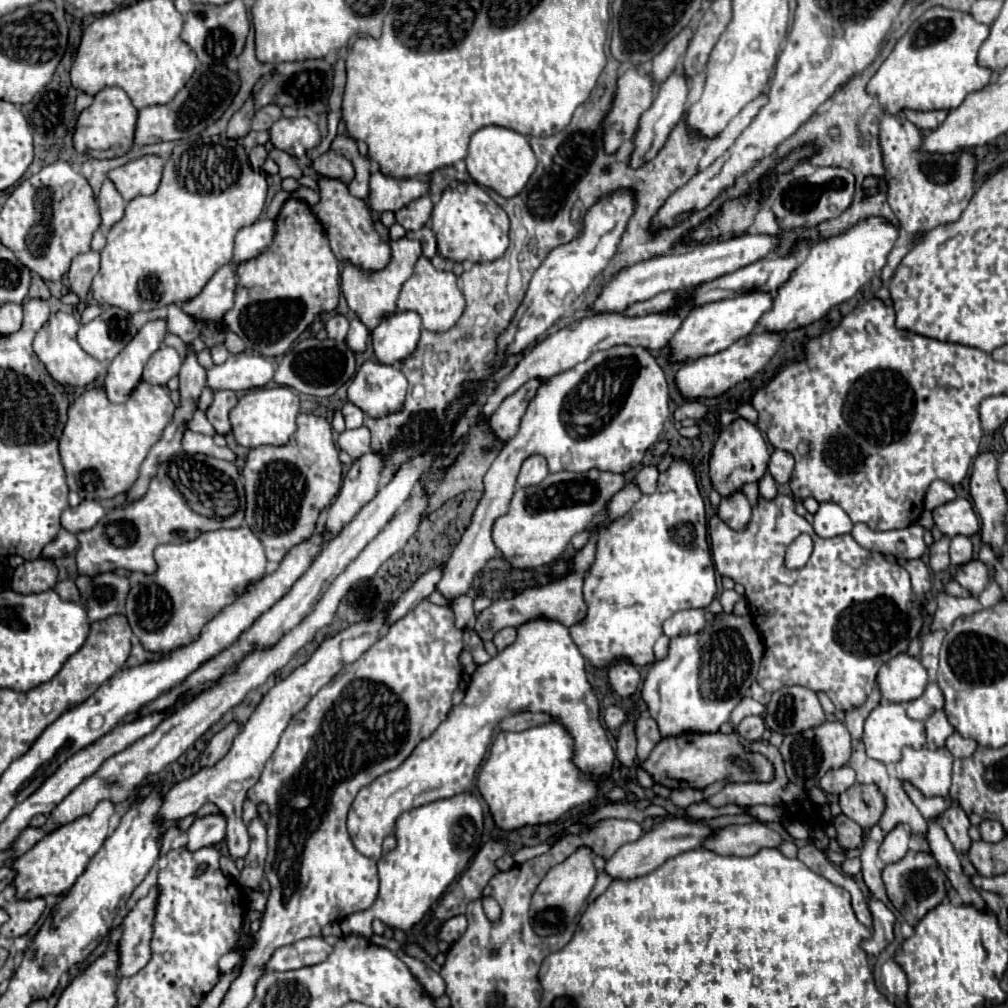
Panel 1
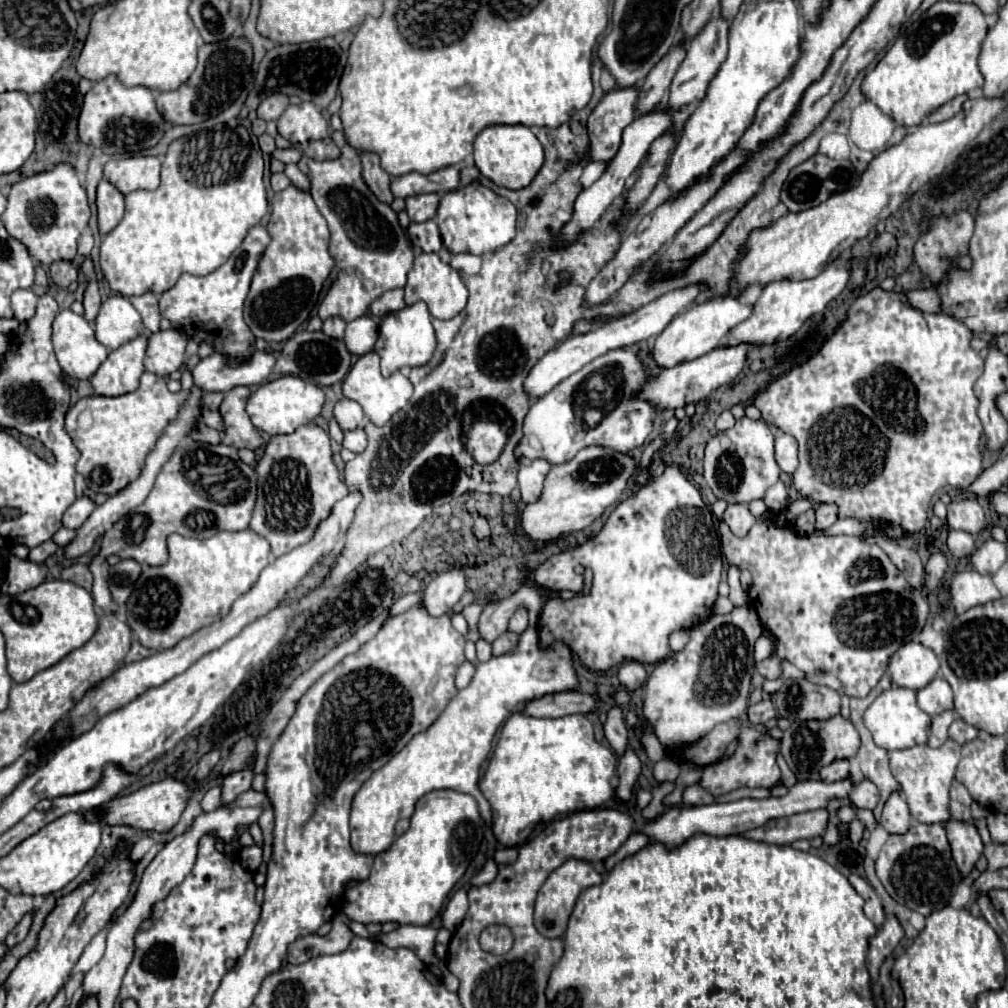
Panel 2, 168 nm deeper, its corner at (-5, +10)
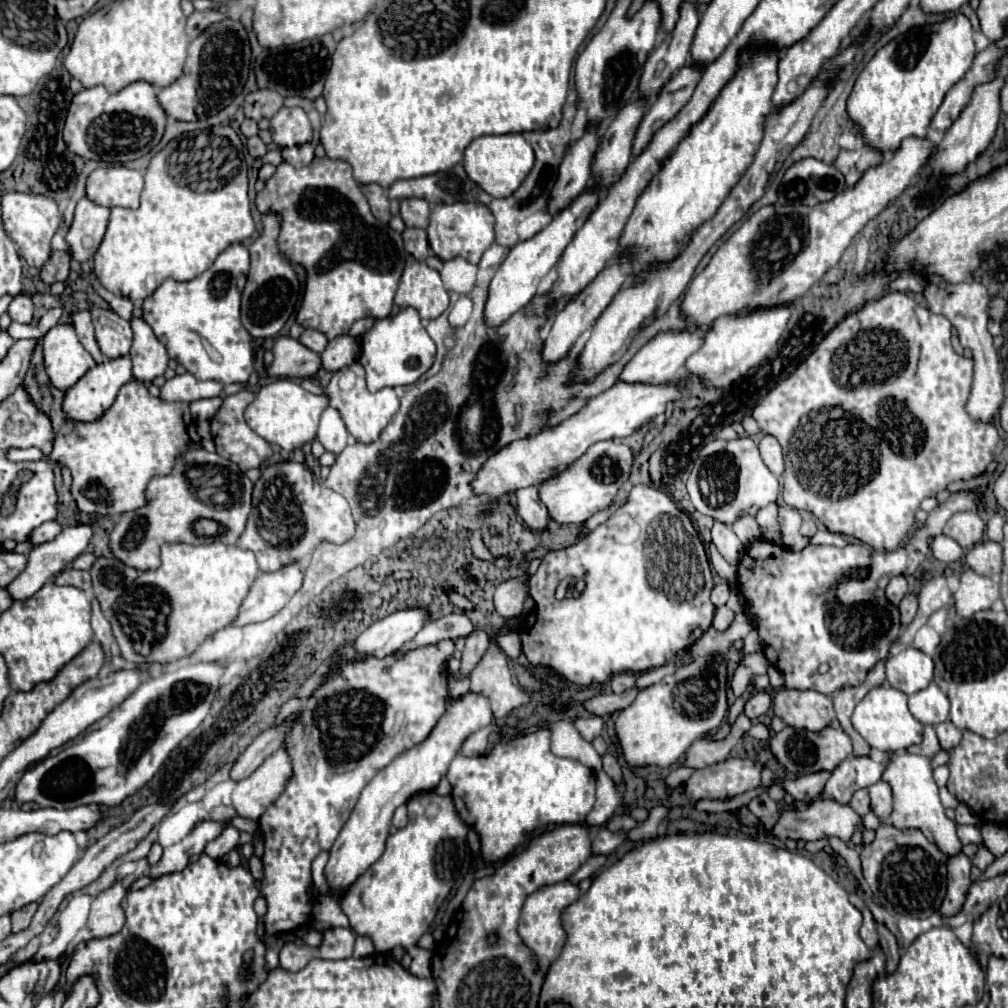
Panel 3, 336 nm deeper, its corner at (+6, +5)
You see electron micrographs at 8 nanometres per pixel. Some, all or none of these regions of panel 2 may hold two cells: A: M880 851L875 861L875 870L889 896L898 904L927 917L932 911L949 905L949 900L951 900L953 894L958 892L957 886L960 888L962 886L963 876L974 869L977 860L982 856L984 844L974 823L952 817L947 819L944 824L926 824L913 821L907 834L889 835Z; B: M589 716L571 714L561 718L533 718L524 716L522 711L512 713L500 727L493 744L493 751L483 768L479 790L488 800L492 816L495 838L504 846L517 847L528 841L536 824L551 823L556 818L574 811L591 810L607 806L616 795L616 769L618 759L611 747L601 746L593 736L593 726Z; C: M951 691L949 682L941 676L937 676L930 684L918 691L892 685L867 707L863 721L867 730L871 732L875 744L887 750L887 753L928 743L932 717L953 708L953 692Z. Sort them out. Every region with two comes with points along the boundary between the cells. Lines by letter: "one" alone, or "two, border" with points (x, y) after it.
A: two, border (943, 824), (951, 856), (954, 859), (956, 868), (963, 875)
B: one
C: two, border (916, 691), (915, 698), (917, 704), (931, 717)

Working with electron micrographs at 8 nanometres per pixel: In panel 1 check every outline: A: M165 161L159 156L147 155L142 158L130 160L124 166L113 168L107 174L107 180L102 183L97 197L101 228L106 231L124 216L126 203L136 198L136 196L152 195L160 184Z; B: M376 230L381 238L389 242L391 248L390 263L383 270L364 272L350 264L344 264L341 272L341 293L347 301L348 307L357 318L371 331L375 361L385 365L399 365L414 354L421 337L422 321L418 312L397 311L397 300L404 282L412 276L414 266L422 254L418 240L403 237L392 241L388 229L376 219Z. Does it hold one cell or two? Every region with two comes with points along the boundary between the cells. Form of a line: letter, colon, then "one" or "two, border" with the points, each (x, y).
A: two, border (107, 179), (115, 185), (115, 189), (126, 202)
B: two, border (396, 311), (388, 315), (371, 331)

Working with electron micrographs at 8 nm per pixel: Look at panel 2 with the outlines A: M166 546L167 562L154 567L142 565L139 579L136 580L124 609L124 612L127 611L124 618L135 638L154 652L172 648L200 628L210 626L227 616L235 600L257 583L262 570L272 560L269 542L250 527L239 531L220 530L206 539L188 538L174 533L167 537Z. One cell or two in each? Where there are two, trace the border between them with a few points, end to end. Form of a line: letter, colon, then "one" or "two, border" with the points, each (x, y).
A: one

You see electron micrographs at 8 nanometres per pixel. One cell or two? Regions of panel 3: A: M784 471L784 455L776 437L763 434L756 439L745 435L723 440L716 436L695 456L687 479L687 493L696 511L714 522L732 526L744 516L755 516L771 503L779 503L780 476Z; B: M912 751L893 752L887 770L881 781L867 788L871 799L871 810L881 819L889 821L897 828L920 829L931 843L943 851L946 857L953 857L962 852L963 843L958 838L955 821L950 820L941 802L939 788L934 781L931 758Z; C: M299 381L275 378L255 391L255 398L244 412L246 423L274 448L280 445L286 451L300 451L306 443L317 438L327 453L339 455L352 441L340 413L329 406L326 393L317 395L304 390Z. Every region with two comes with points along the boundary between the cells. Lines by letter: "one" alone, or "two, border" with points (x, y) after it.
A: two, border (758, 439), (756, 443), (761, 459), (779, 478)
B: two, border (881, 780), (883, 779), (889, 784), (892, 794), (892, 808), (888, 815), (888, 820)
C: two, border (329, 406), (320, 415), (316, 432), (317, 437)

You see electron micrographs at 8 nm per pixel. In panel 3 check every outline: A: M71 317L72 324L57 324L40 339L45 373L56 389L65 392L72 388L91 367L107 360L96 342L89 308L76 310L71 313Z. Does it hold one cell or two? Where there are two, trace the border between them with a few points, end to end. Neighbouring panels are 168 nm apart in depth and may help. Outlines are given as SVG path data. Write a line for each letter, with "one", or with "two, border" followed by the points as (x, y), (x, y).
A: two, border (72, 324), (77, 339), (97, 363)

